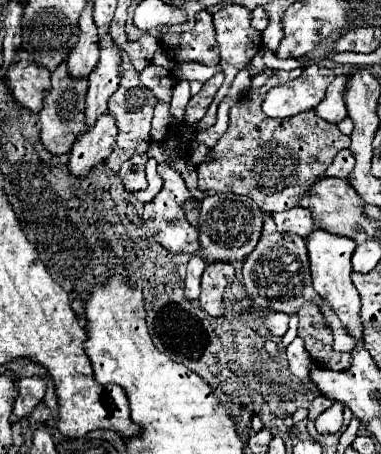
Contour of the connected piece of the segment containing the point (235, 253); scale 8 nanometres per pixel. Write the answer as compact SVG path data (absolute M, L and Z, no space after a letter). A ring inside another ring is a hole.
M213 194L213 196L205 196L203 200L199 200L199 250L203 252L205 258L209 260L229 260L229 262L237 262L247 258L261 236L263 230L263 210L247 196L235 196L231 198L231 194Z

